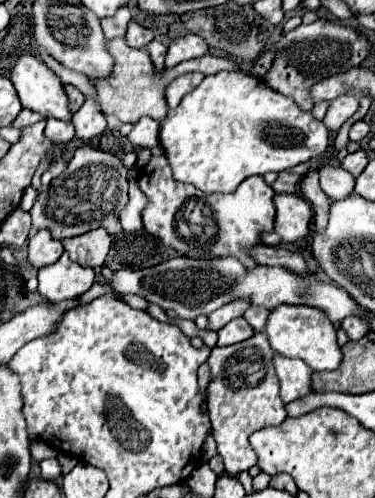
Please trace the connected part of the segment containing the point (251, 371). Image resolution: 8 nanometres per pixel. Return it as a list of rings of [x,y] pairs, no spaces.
[[[264,333],[228,345],[214,347],[208,365],[210,365],[210,385],[208,385],[208,415],[212,421],[214,439],[218,443],[218,455],[224,459],[226,473],[236,475],[240,471],[256,465],[256,455],[250,447],[248,437],[268,425],[280,425],[286,419],[286,409],[280,399],[280,383],[274,369],[274,349],[268,343]]]

